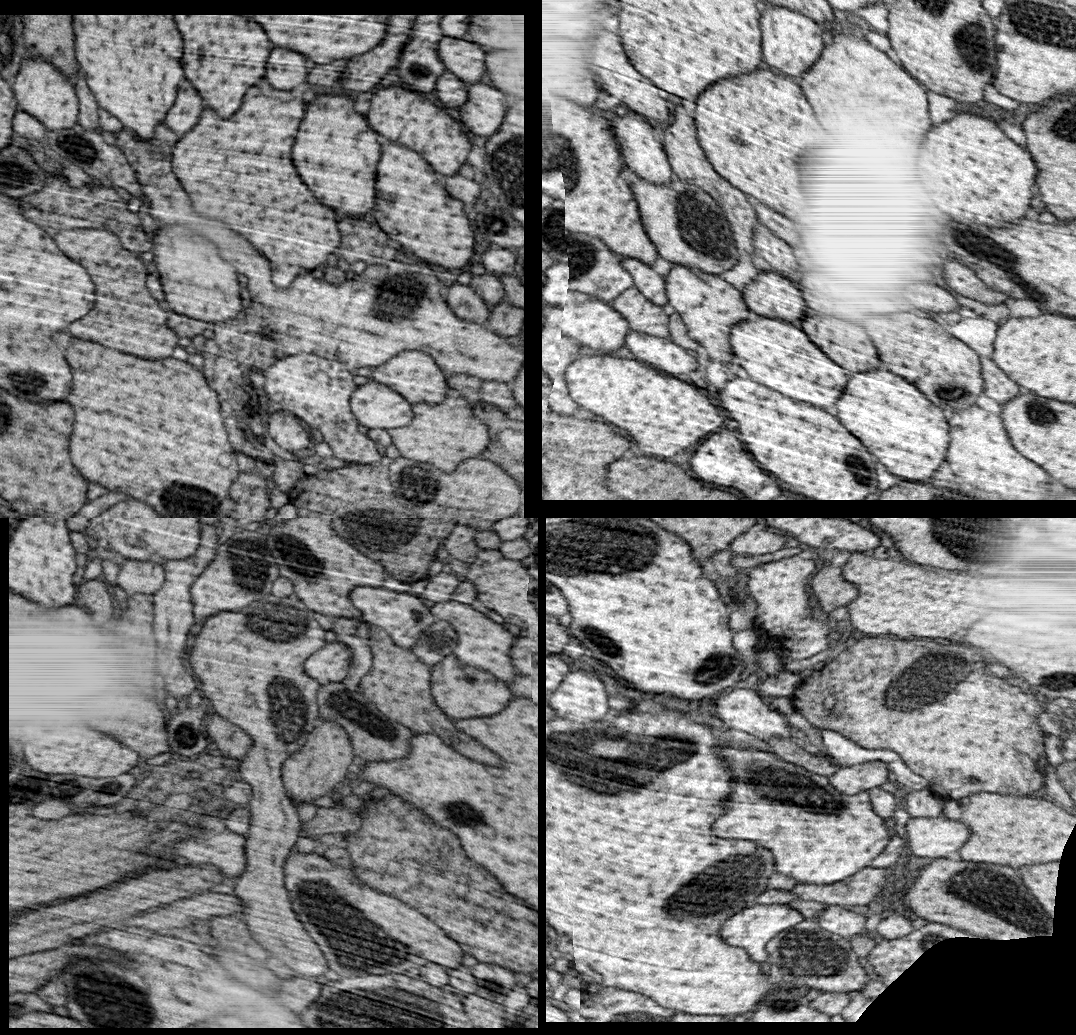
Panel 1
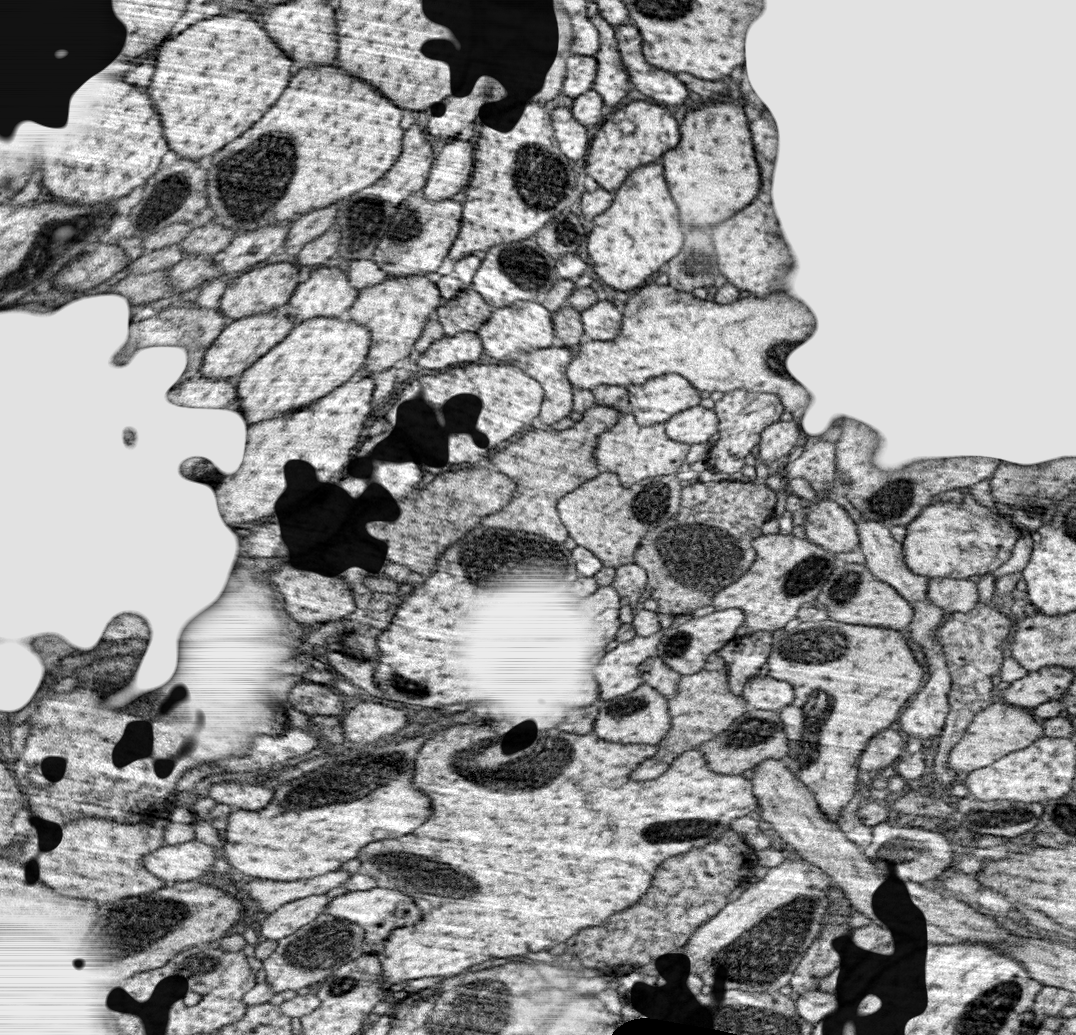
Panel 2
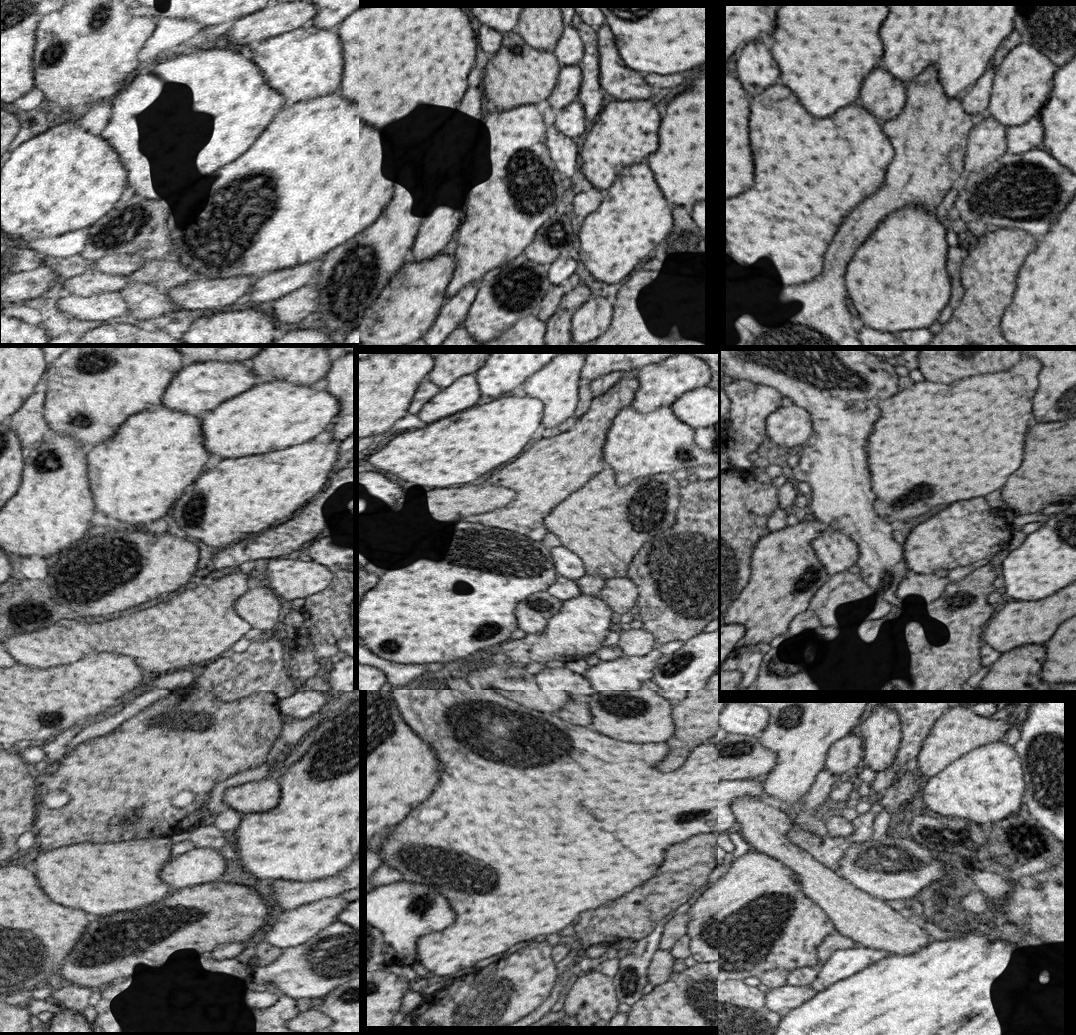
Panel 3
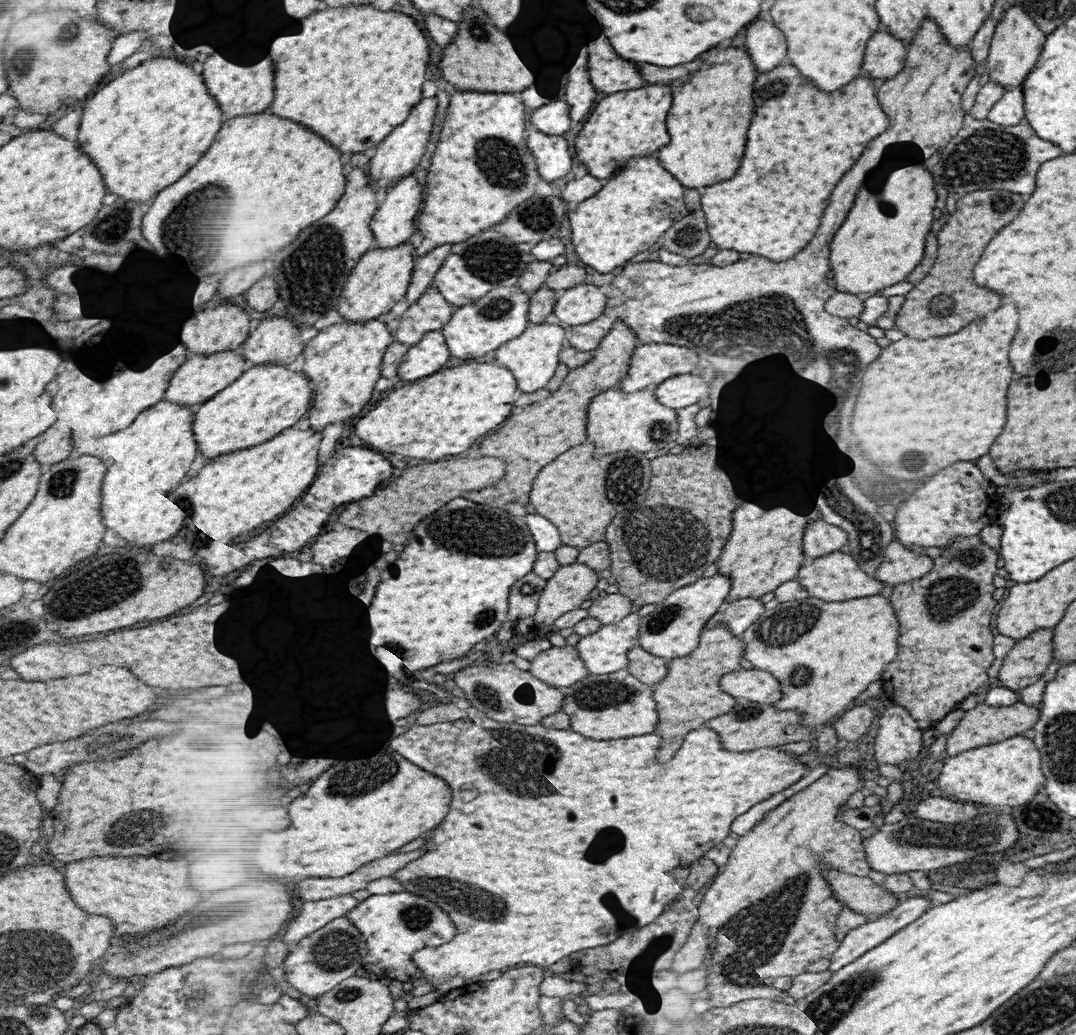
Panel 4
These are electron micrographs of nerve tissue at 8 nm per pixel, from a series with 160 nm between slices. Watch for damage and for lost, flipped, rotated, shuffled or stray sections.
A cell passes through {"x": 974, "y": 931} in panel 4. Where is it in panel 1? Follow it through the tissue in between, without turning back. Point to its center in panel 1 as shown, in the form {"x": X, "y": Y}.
{"x": 173, "y": 1007}

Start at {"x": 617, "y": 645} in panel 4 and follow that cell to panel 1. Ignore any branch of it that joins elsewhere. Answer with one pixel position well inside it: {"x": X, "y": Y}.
{"x": 482, "y": 645}

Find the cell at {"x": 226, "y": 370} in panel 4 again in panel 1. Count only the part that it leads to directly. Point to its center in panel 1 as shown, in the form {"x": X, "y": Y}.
{"x": 843, "y": 343}

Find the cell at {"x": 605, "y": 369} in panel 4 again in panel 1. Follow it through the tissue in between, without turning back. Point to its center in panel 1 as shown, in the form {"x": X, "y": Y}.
{"x": 572, "y": 455}

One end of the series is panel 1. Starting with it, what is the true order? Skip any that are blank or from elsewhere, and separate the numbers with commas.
1, 2, 3, 4

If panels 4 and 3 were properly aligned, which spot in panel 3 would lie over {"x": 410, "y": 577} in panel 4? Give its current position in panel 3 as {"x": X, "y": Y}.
{"x": 416, "y": 577}

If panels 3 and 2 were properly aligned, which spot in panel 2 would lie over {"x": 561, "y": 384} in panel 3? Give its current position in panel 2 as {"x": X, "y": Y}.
{"x": 560, "y": 372}

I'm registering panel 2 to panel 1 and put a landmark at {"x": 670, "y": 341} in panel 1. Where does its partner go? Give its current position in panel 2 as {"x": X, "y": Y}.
{"x": 441, "y": 339}

